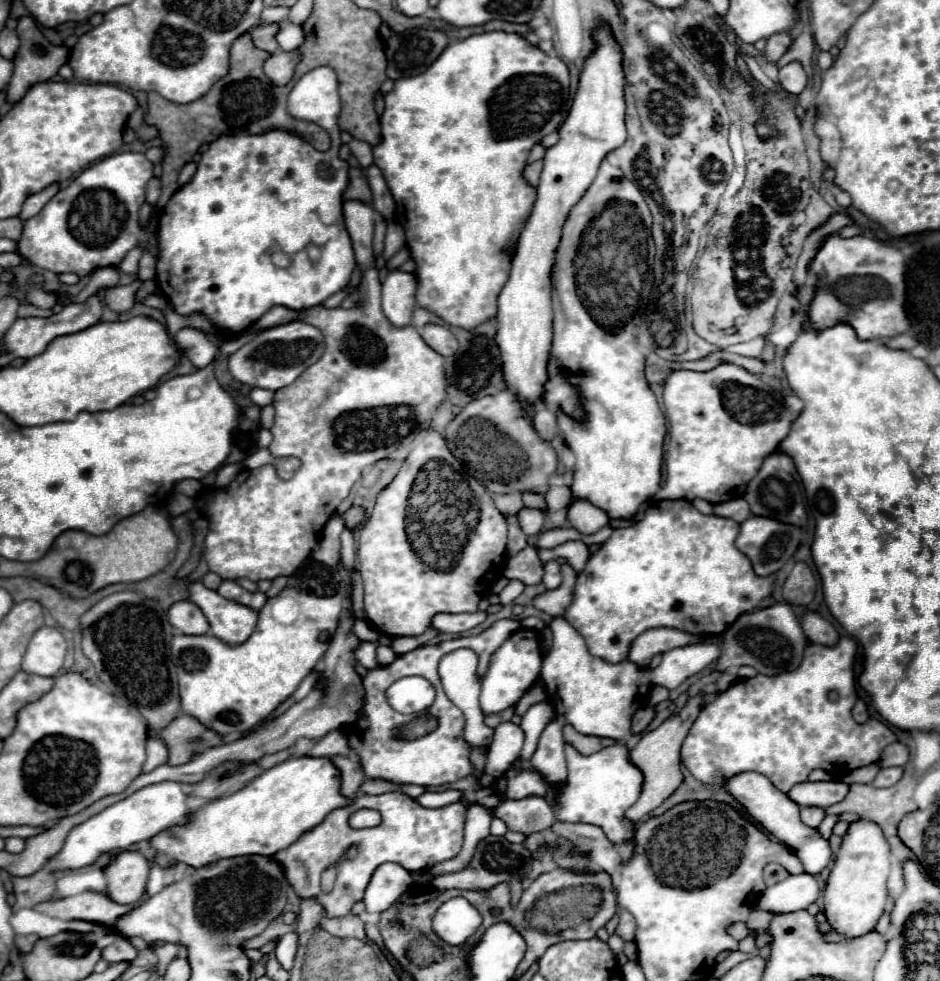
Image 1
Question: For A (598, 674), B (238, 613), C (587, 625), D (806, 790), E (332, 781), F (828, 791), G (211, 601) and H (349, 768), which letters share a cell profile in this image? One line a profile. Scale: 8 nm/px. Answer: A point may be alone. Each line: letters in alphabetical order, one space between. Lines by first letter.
A
B G
C
D F
E
H

